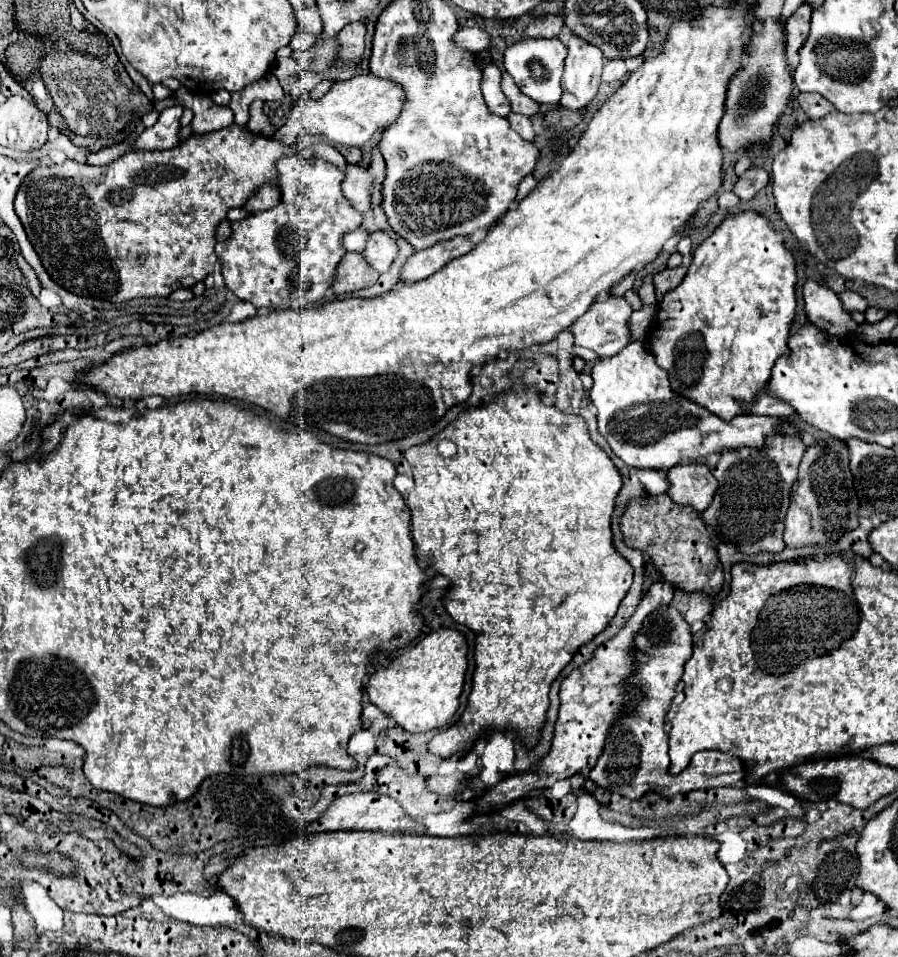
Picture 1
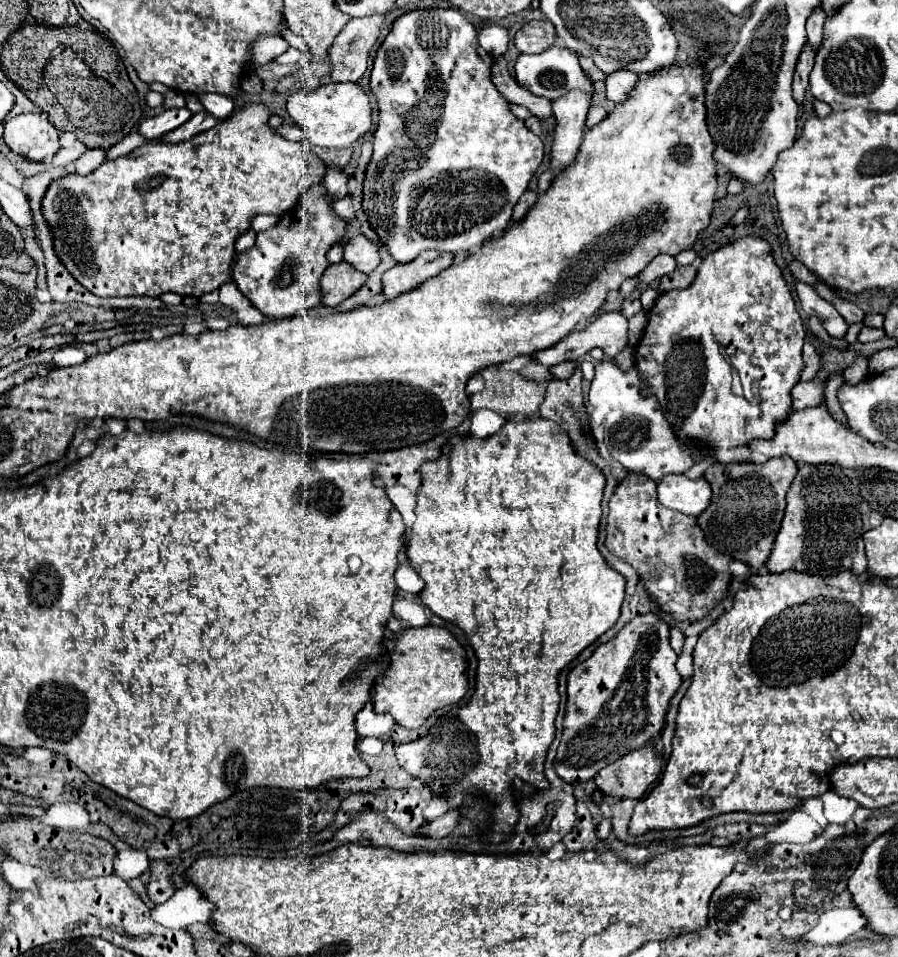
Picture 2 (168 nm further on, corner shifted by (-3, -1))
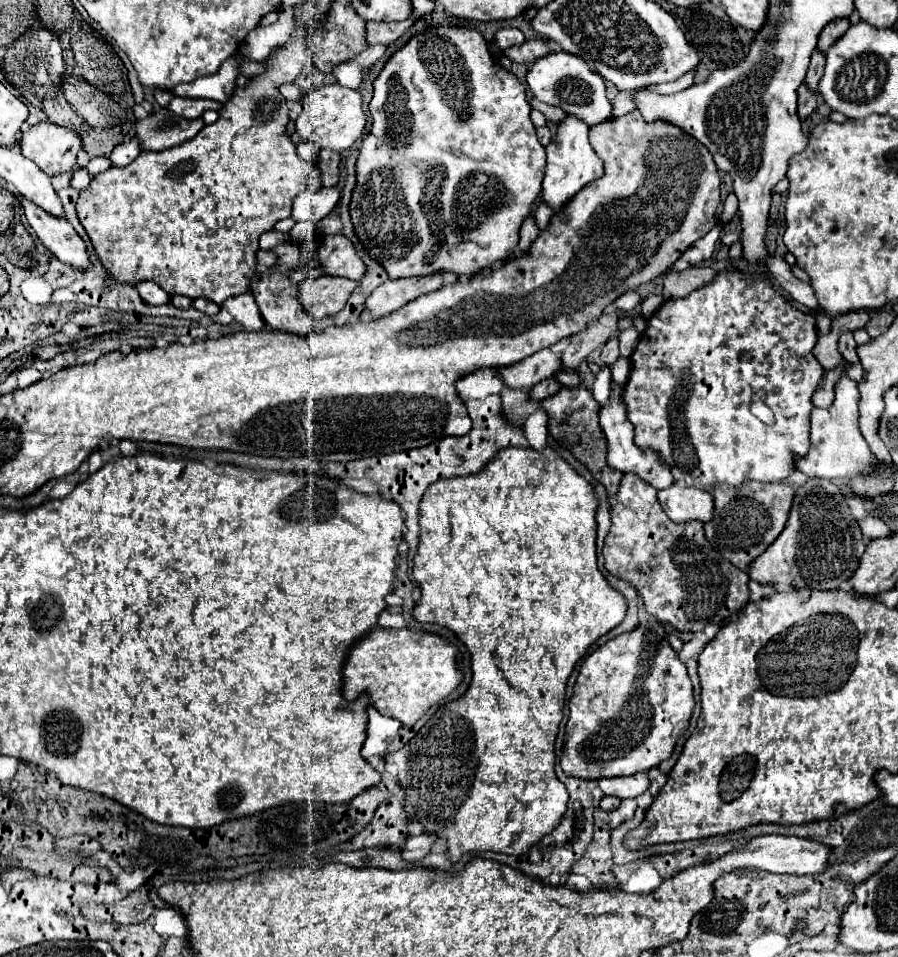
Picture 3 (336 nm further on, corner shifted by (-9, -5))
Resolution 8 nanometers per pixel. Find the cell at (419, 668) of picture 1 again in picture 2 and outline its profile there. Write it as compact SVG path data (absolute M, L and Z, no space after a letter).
M427 625L427 627L411 627L401 631L399 635L395 635L395 651L387 655L387 663L389 667L379 679L379 685L375 685L375 695L373 695L375 713L393 715L395 723L399 723L405 729L419 729L431 717L431 713L449 705L457 705L469 689L465 649L459 645L455 635L445 627Z

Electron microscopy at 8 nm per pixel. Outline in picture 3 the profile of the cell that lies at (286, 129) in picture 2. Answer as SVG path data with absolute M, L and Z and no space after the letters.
M301 141L301 143L297 145L297 155L299 155L303 161L313 163L313 165L319 161L319 149L313 147L313 145L307 143L307 141Z

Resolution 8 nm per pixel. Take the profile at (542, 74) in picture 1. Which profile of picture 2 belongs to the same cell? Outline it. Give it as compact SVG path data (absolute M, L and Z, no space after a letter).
M557 45L549 47L543 53L535 53L535 55L521 53L517 57L517 63L515 63L515 79L519 81L521 87L531 91L533 95L539 95L539 97L545 97L545 99L551 99L551 101L565 95L571 89L581 89L581 91L587 91L587 93L595 91L593 83L583 75L577 53L573 53L571 49L565 49L565 47L557 47Z

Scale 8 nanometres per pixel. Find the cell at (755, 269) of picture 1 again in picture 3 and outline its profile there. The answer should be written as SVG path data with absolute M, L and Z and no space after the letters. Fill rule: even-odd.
M721 269L713 283L693 291L689 297L683 299L669 299L665 301L649 319L649 325L645 333L639 337L637 349L631 355L631 375L629 381L623 387L623 401L627 409L627 419L635 427L635 443L641 449L653 449L661 463L671 467L675 483L683 485L697 485L697 487L713 487L717 483L727 483L731 487L739 487L745 481L761 481L761 483L781 483L785 481L797 467L795 457L803 457L809 451L809 415L813 411L813 393L819 387L819 379L823 377L825 369L813 355L813 347L817 343L817 329L815 329L815 317L807 315L799 309L793 309L789 303L783 301L783 297L773 289L773 285L765 277L747 277L739 273L731 273ZM757 393L761 401L773 411L773 423L767 425L761 419L757 419L749 407L751 395Z

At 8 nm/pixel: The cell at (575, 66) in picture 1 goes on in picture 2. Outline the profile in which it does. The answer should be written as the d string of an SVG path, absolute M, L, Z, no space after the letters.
M569 91L567 95L553 101L553 115L557 119L555 141L551 147L551 169L567 167L581 145L585 117L591 107L593 95L583 91Z

